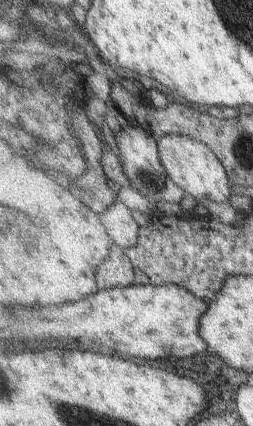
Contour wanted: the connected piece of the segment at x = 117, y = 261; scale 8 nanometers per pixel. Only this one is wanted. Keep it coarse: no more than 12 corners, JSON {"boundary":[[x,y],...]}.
{"boundary":[[113,243],[96,275],[99,289],[132,285],[135,269]]}

